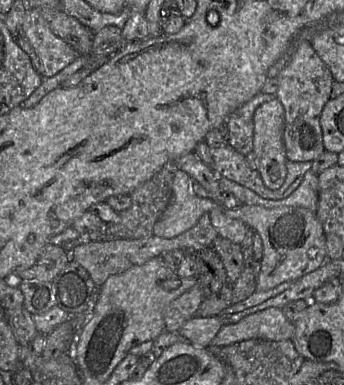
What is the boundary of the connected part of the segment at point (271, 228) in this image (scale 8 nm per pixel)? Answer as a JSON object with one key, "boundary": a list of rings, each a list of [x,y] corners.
{"boundary":[[[242,204],[235,209],[223,209],[226,216],[245,223],[258,233],[263,243],[256,291],[270,290],[286,281],[296,281],[316,270],[327,260],[326,240],[316,213],[302,207],[265,208]]]}

